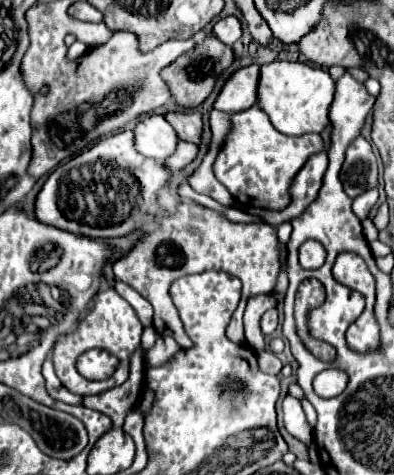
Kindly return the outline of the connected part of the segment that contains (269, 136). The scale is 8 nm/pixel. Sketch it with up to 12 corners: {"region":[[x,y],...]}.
{"region":[[233,114],[213,168],[239,204],[283,210],[319,134]]}

